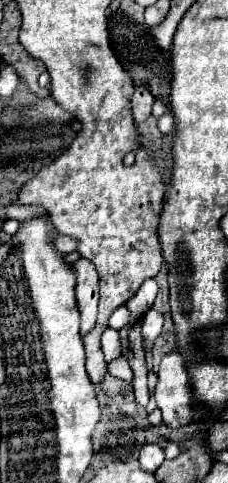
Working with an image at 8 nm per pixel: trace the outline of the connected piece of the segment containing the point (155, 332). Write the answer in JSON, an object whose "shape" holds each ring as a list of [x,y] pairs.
{"shape":[[[151,308],[143,316],[143,340],[147,344],[153,344],[157,340],[157,336],[161,334],[161,328],[163,328],[163,314],[157,312],[155,308]]]}

